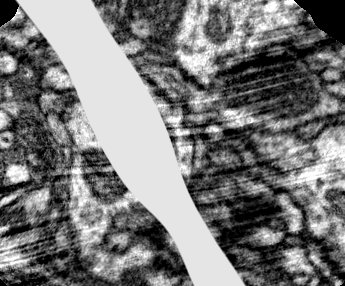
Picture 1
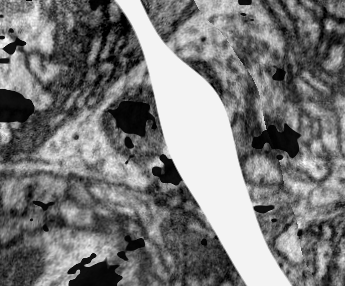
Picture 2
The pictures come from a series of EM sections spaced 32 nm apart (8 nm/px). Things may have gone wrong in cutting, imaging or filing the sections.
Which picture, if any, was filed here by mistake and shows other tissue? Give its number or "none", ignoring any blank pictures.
none

